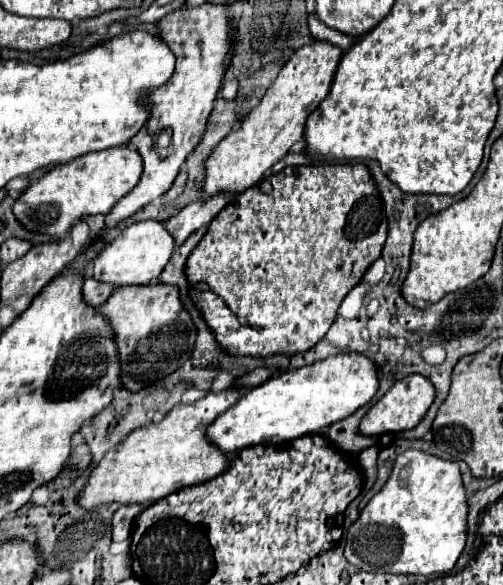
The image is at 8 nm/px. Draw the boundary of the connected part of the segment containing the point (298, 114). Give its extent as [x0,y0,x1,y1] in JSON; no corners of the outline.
[202,40,342,198]

